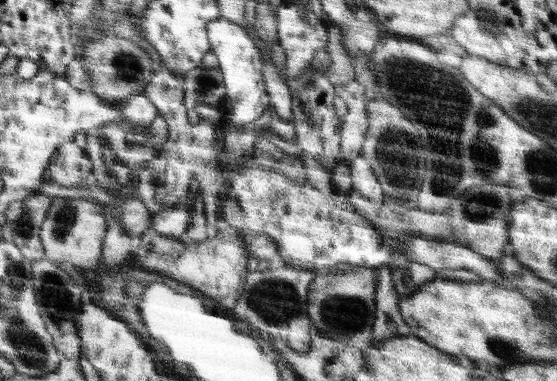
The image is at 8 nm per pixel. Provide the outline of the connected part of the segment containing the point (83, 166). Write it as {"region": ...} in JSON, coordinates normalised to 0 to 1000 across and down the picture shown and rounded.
{"region":[[[122,373],[90,415],[90,451],[93,467],[111,488],[144,488],[154,478],[158,462],[167,462],[165,425],[158,404],[140,388],[133,373]]]}

